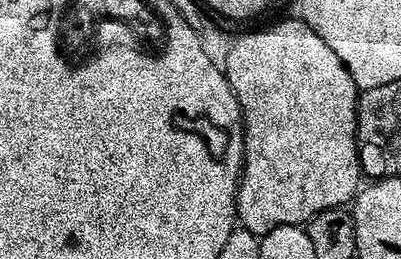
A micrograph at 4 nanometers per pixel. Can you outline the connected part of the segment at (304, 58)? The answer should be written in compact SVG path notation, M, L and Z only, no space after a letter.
M293 19L293 21L276 21L269 29L256 29L253 33L244 33L240 38L233 40L228 46L228 52L222 62L224 76L228 78L230 87L238 99L240 108L240 120L244 122L244 171L240 174L240 186L236 192L236 215L239 224L257 235L263 235L273 231L283 224L303 226L305 223L317 217L322 211L327 209L338 209L347 206L355 198L361 188L362 170L360 167L360 156L356 150L356 103L358 100L358 90L350 71L314 35L314 31L306 22Z

